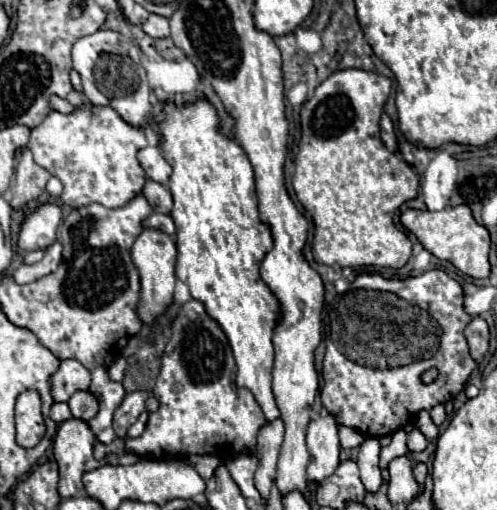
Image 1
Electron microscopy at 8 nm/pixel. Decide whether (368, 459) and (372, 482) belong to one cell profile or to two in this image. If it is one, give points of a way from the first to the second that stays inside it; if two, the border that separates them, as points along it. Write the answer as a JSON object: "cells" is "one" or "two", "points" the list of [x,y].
{"cells":"one","points":[[368,471]]}

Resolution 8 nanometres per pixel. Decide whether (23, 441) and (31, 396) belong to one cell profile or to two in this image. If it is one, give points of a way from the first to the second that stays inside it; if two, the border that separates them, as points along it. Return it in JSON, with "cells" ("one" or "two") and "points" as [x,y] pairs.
{"cells":"one","points":[[22,434]]}

